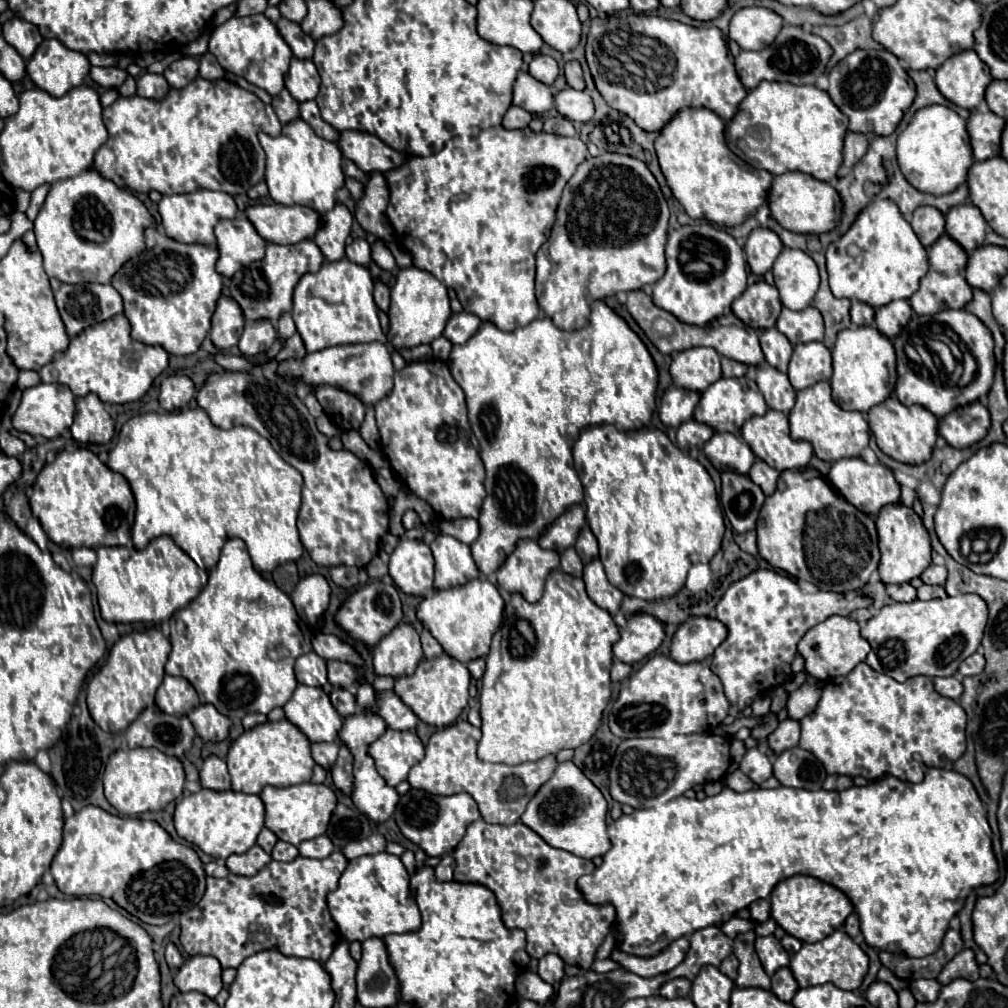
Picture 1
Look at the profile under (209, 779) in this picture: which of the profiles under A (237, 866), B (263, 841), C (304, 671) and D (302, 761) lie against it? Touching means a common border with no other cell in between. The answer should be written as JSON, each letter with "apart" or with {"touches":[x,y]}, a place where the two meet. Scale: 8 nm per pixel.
{"A":"apart","B":"apart","C":"apart","D":{"touches":[228,774]}}

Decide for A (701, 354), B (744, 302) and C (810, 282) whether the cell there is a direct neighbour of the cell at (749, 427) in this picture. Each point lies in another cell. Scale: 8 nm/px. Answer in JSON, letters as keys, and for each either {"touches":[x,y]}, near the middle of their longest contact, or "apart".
{"A":"apart","B":"apart","C":"apart"}

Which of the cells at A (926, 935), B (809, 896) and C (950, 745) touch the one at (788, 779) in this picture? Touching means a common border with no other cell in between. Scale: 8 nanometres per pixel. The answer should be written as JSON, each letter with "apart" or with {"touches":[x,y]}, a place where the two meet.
{"A":{"touches":[800,788]},"B":"apart","C":{"touches":[814,756]}}

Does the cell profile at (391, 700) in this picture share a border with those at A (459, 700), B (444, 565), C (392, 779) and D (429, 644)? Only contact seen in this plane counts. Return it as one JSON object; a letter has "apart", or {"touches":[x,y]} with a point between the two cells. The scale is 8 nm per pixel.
{"A":{"touches":[406,705]},"B":"apart","C":{"touches":[401,730]},"D":"apart"}

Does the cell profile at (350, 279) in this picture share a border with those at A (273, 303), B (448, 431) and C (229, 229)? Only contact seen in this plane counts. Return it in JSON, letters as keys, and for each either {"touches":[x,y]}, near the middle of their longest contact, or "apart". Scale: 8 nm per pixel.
{"A":{"touches":[299,280]},"B":{"touches":[420,360]},"C":"apart"}

